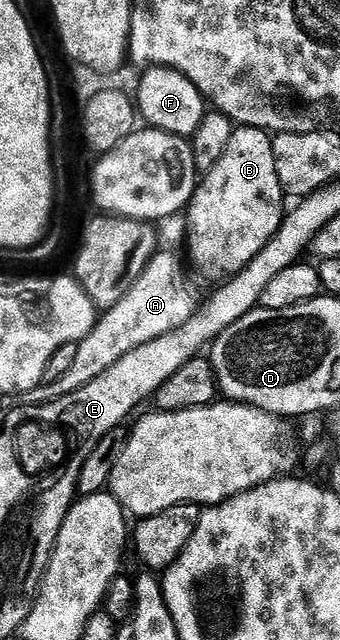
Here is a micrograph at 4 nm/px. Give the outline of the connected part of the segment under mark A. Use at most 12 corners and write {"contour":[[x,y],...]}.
{"contour":[[157,252],[133,289],[98,316],[50,385],[58,401],[195,311],[180,259]]}

